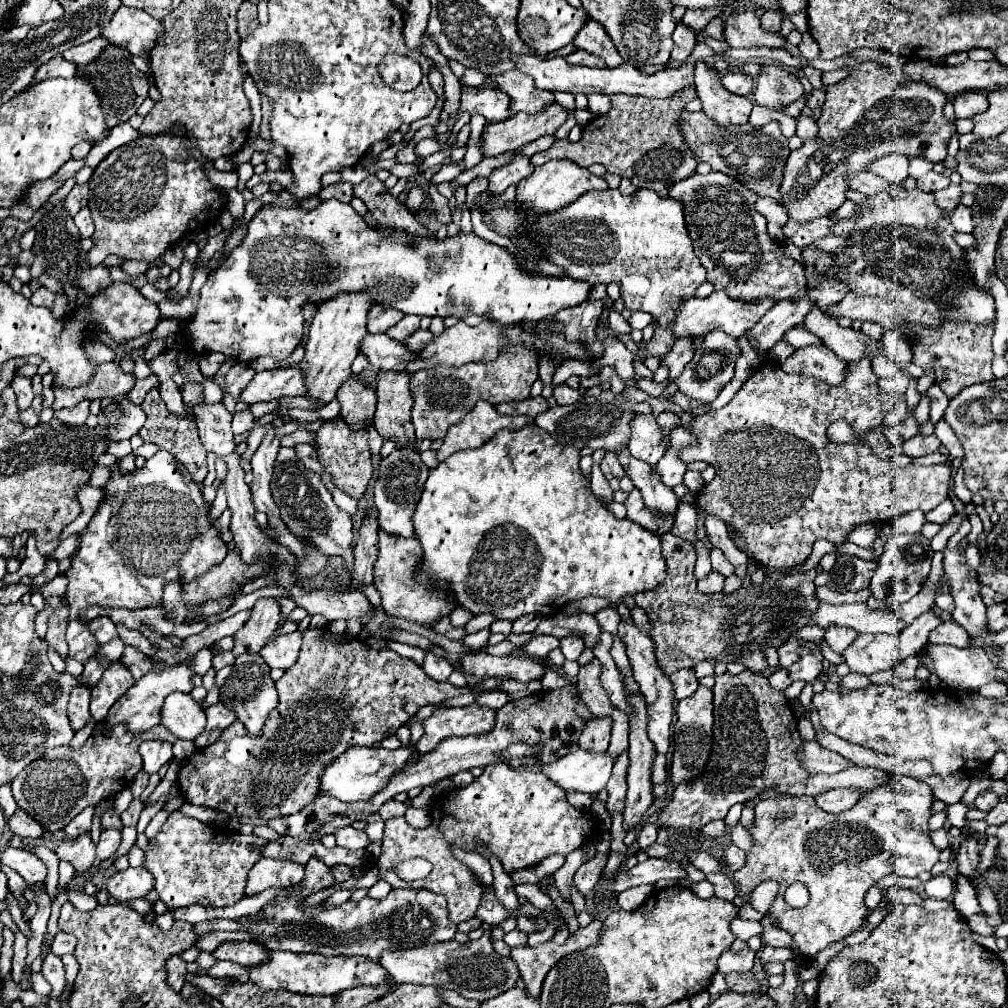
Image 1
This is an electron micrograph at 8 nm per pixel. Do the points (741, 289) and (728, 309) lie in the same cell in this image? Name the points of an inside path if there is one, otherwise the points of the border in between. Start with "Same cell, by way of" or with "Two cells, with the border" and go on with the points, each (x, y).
Two cells, with the border (715, 290), (724, 290), (727, 296), (733, 300), (759, 303), (761, 300), (770, 298), (774, 303)

